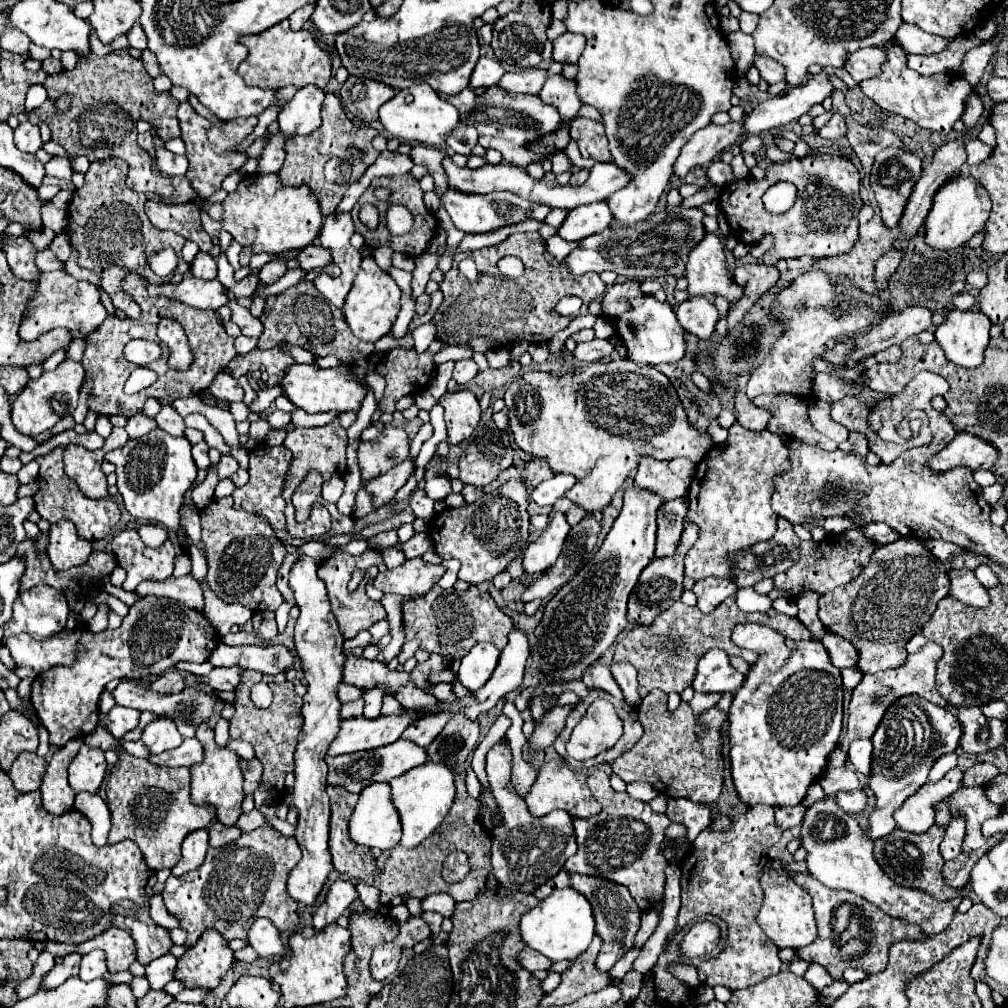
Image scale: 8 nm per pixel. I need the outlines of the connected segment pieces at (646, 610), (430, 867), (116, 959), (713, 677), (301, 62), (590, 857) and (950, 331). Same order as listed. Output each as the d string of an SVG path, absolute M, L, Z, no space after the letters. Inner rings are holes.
M687 523L675 555L655 559L655 561L651 561L651 565L647 565L647 569L643 569L643 577L639 577L639 585L635 585L635 589L633 589L631 597L629 597L629 617L631 619L635 619L637 623L651 623L655 619L655 615L659 615L671 603L681 599L681 595L683 595L683 577L685 577L683 561L685 561L687 551L699 539L699 531L701 529L695 523Z
M457 775L455 787L457 797L453 801L453 807L449 809L443 825L439 827L439 833L435 833L435 837L431 837L431 841L427 841L423 849L403 849L401 845L391 849L391 857L375 879L375 887L381 891L383 905L401 905L407 901L407 897L423 899L433 893L449 893L455 901L473 901L481 891L487 889L487 879L491 875L491 839L477 821L477 801L469 799L469 793L465 789L465 777ZM455 849L467 853L471 869L463 881L447 883L441 877L441 869L447 855Z
M117 927L107 929L103 935L85 941L81 945L65 945L65 943L45 943L45 951L57 955L69 955L73 951L77 953L89 953L93 949L103 949L107 955L107 967L109 973L119 973L119 971L127 971L131 967L131 963L137 961L137 949L135 949L135 941L133 937Z
M711 649L697 665L693 689L699 693L727 693L741 689L743 683L745 675L729 663L729 655L719 649Z
M281 21L279 25L273 25L271 29L243 37L243 45L249 49L249 55L245 59L247 65L239 65L239 75L247 85L257 85L257 87L269 87L269 89L281 89L287 85L295 87L305 87L309 83L317 87L325 87L331 79L331 57L327 51L319 47L319 43L313 39L313 35L305 29L293 31L289 27L289 21Z
M595 771L587 785L601 803L601 813L589 819L575 819L579 851L567 859L565 869L569 873L587 873L621 883L631 889L631 895L643 911L655 907L665 895L665 869L669 861L663 857L659 845L665 839L665 829L671 819L665 813L655 813L649 803L615 791L609 783L609 775L603 771Z
M953 309L951 313L947 313L945 323L937 327L935 339L943 347L949 361L953 361L955 365L971 369L971 367L981 367L983 365L983 353L985 353L985 349L989 345L989 339L991 339L989 329L991 329L991 321L987 321L987 317L983 313Z

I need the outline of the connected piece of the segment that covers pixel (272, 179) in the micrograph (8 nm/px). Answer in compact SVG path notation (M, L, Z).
M251 175L245 177L237 191L229 193L221 203L223 207L223 229L233 235L233 239L251 247L253 253L279 255L291 249L303 249L315 241L323 227L323 217L319 211L317 197L303 187L285 187L279 175Z

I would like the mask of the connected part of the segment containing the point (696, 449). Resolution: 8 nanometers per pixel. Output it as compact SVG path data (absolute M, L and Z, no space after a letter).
M631 359L599 361L581 373L575 373L575 377L571 377L571 373L553 375L527 371L505 389L503 399L509 409L515 443L533 457L547 459L555 473L575 475L577 483L565 497L581 505L587 513L603 511L623 481L639 467L641 459L651 457L655 461L671 461L675 457L687 457L699 463L711 449L711 437L707 433L701 435L689 425L671 381L655 367L641 367Z

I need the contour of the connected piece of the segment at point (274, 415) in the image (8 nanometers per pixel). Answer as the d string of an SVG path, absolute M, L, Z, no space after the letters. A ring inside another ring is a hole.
M273 409L273 411L267 415L267 421L269 421L273 427L281 429L281 427L285 427L285 425L291 421L291 417L293 417L293 411L291 411L291 413L285 413L285 411Z

